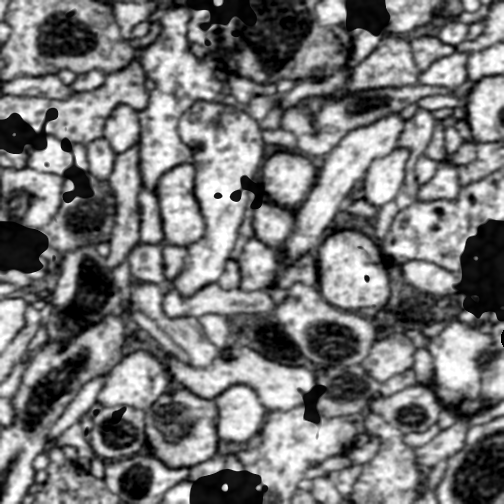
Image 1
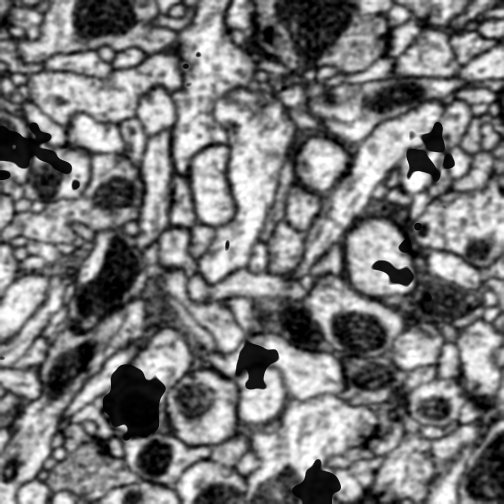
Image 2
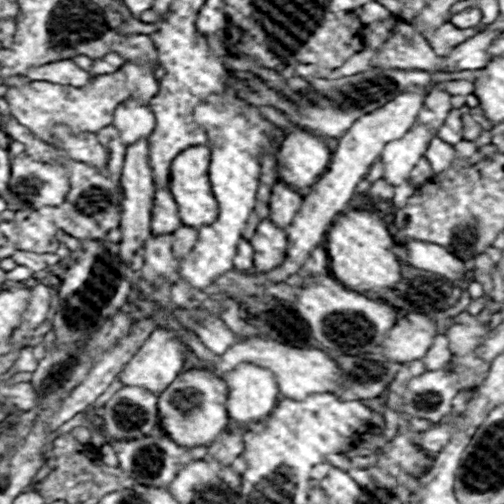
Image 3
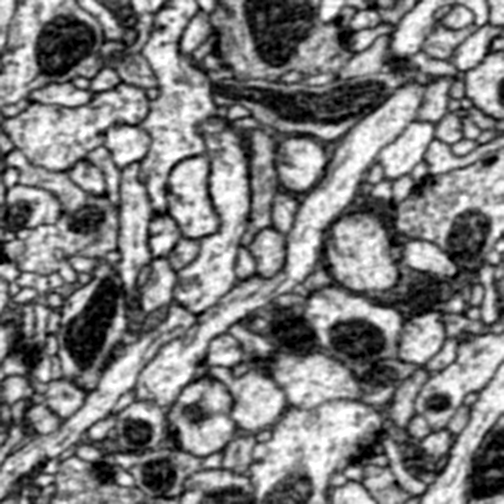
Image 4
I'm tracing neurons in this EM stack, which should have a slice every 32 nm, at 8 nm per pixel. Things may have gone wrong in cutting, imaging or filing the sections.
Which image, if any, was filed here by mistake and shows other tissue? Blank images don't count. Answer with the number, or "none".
none

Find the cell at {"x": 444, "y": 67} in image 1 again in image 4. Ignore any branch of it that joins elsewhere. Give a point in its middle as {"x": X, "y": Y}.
{"x": 469, "y": 56}

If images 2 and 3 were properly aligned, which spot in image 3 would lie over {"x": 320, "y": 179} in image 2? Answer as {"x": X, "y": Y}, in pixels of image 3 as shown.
{"x": 301, "y": 176}

